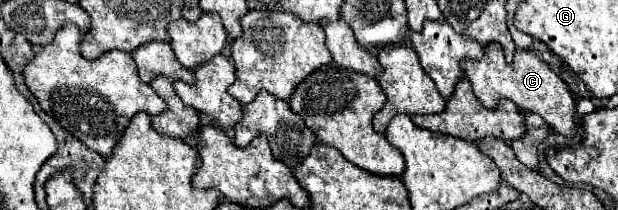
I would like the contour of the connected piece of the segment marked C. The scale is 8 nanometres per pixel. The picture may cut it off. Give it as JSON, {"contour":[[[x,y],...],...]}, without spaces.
{"contour":[[[494,42],[486,46],[484,56],[478,62],[466,60],[462,68],[470,80],[474,94],[486,108],[492,110],[500,104],[500,100],[512,100],[520,110],[540,114],[558,134],[568,138],[576,136],[576,104],[568,84],[536,54],[520,50],[514,54],[514,62],[508,64],[504,60],[502,48]]]}

